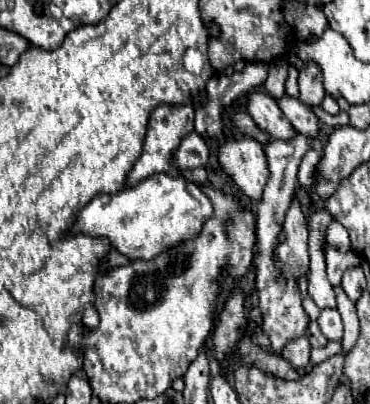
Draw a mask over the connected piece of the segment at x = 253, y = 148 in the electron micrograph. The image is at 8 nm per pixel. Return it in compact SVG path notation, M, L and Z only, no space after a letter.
M255 139L227 141L219 149L219 163L223 171L241 187L241 191L259 201L269 179L269 167L263 145Z

